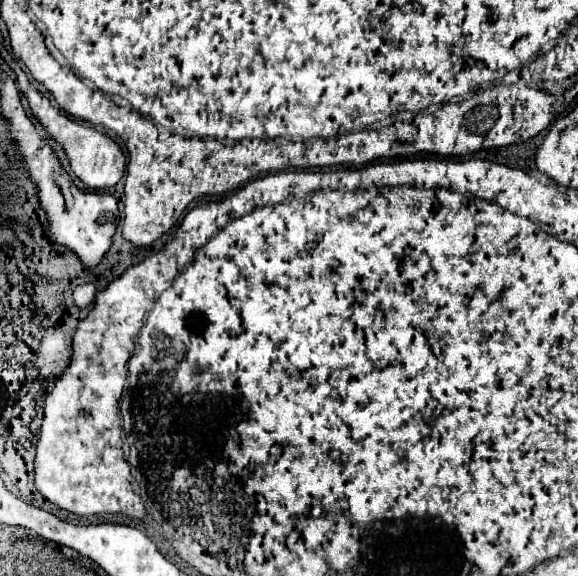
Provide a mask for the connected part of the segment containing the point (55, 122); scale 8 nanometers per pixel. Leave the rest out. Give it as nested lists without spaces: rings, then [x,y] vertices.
[[[43,97],[41,105],[36,107],[36,117],[52,133],[52,137],[64,147],[64,151],[68,155],[68,161],[70,161],[70,169],[74,171],[74,175],[78,179],[82,179],[84,185],[88,185],[90,189],[106,191],[122,179],[124,169],[126,169],[126,157],[124,157],[120,145],[114,139],[110,139],[106,133],[102,133],[94,127],[72,123],[62,111],[52,107],[46,97]]]

